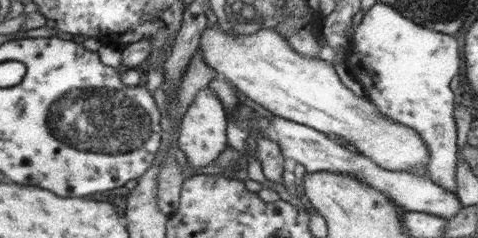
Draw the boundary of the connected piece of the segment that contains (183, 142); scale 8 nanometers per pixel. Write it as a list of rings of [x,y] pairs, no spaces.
[[[209,87],[202,88],[193,98],[190,107],[184,112],[179,122],[180,135],[178,136],[178,148],[187,157],[189,170],[204,168],[215,162],[215,159],[228,145],[226,137],[227,114],[221,101],[213,96]]]

